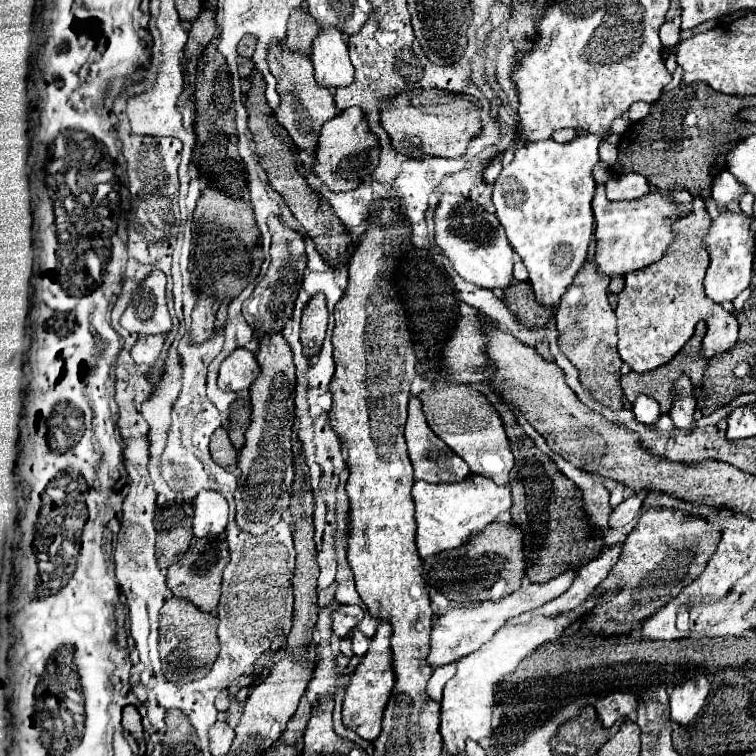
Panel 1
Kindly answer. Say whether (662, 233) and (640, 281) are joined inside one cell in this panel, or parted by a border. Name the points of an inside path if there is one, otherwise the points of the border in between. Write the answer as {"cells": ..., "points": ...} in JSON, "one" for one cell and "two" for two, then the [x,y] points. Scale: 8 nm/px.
{"cells":"two","points":[[624,277],[630,272],[642,271],[644,268],[659,262],[669,252],[675,238],[673,229],[682,218],[693,212],[694,198]]}

